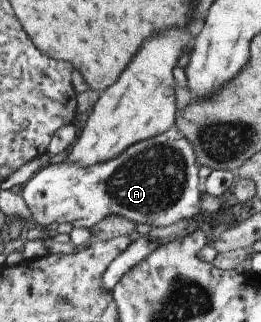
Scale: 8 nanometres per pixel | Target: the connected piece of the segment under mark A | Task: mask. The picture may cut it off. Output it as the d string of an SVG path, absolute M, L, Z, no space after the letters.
M175 126L164 135L147 139L128 148L121 156L93 166L67 161L50 164L28 182L22 195L37 222L47 226L52 222L71 222L77 228L93 230L102 220L110 216L124 216L133 222L152 227L168 227L184 220L197 218L202 212L205 193L201 190L201 164L197 162L197 151L192 142Z

